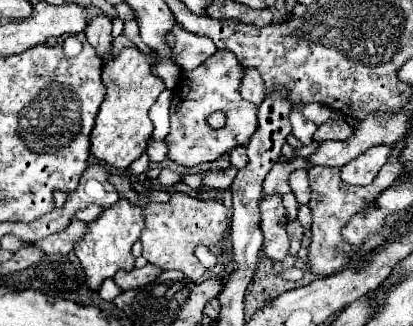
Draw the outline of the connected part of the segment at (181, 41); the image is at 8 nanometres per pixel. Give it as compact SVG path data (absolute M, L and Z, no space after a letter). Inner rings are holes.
M174 24L174 28L168 32L166 44L172 50L172 58L176 58L174 62L186 72L198 68L206 58L212 56L212 52L216 52L210 38L200 38L184 30L180 24Z

